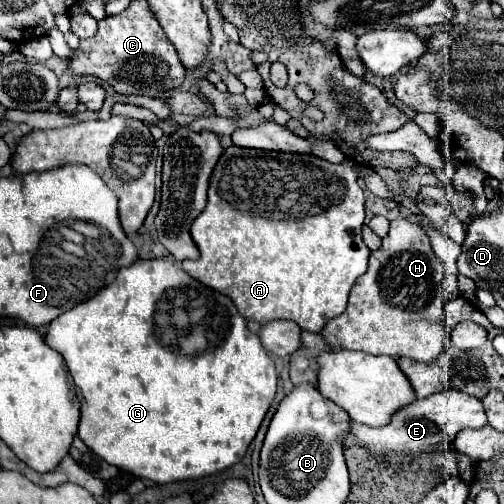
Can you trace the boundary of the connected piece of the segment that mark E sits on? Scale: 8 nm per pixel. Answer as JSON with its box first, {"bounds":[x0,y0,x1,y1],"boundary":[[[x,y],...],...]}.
{"bounds":[350,388,486,464],"boundary":[[[448,388],[424,400],[414,400],[406,408],[398,410],[392,416],[392,422],[382,428],[368,428],[364,424],[352,422],[350,434],[354,434],[360,440],[360,444],[368,448],[378,460],[384,458],[390,464],[400,464],[404,456],[416,456],[422,452],[430,452],[436,444],[444,440],[454,442],[456,434],[464,428],[482,428],[482,426],[486,426],[486,414],[484,414],[482,402],[466,392]]]}

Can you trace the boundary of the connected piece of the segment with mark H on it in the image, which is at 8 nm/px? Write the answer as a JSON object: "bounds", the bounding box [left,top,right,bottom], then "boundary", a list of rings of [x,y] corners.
{"bounds":[322,218,446,362],"boundary":[[[396,218],[390,222],[390,232],[382,238],[382,248],[370,254],[370,266],[366,274],[362,274],[350,290],[346,310],[328,320],[322,328],[324,340],[332,348],[346,348],[346,350],[360,350],[374,356],[386,354],[392,358],[414,358],[416,362],[432,362],[436,360],[446,348],[446,326],[444,326],[444,300],[440,282],[444,278],[444,268],[432,250],[430,238],[420,224],[414,224],[406,218]]]}

